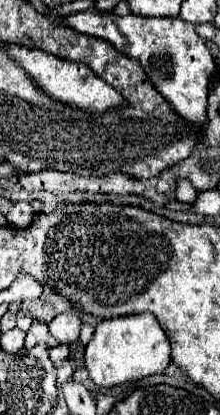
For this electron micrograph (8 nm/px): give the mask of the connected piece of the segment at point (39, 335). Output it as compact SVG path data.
M34 322L32 324L32 328L28 330L28 334L26 334L26 342L24 342L24 350L30 350L30 348L34 348L34 344L40 344L40 342L48 342L48 338L50 338L50 346L56 346L58 342L48 334L48 326L46 324L40 324L40 322Z

